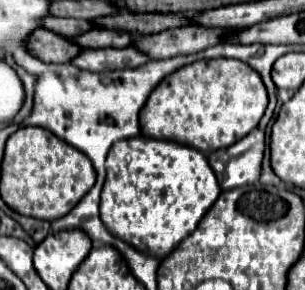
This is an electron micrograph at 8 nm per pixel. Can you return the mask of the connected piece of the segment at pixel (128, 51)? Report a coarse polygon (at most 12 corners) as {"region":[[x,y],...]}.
{"region":[[135,47],[81,49],[73,65],[85,71],[115,71],[143,65]]}

